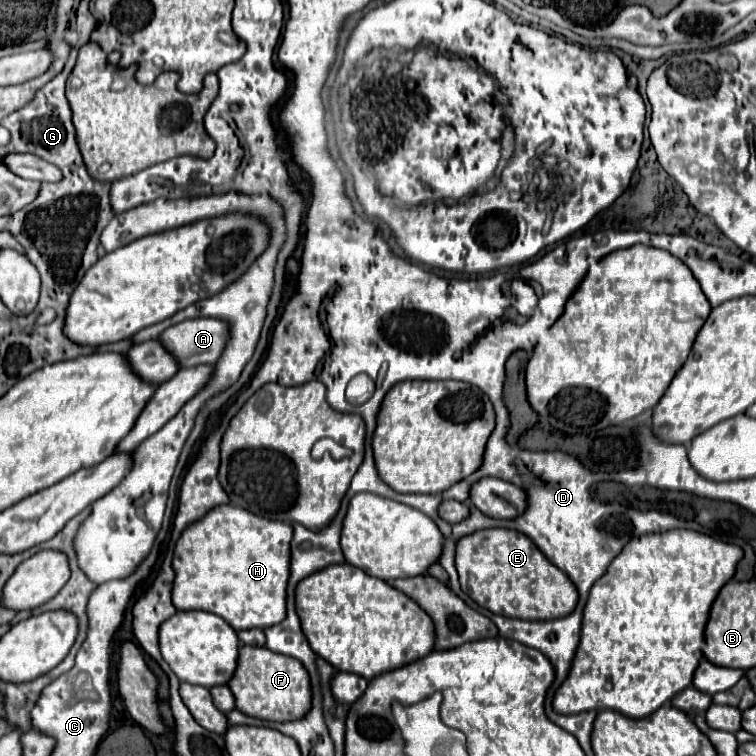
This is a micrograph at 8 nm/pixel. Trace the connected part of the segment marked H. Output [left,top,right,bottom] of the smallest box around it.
[172,505,294,631]

